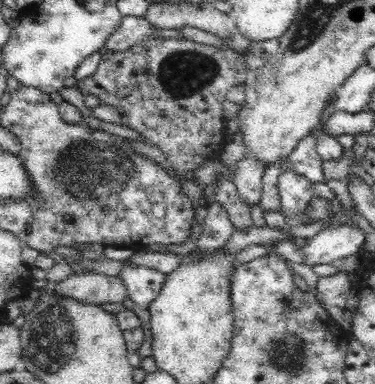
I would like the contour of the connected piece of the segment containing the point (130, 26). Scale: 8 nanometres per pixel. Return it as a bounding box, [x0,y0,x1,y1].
[106,16,165,52]

